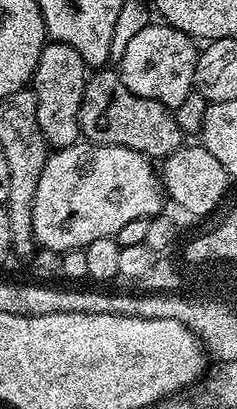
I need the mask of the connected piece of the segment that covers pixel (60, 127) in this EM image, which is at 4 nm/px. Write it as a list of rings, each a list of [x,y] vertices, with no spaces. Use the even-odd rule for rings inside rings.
[[[57,40],[45,43],[30,87],[35,92],[38,102],[38,126],[53,149],[68,148],[81,139],[80,103],[85,79],[86,65],[82,54],[78,54],[74,46]]]

